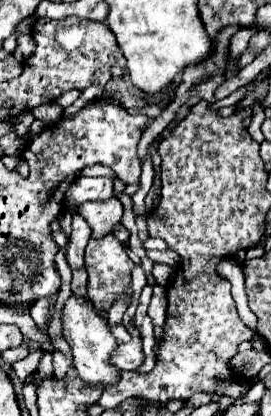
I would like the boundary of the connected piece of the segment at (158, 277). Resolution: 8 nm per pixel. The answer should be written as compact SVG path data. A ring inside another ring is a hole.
M153 264L153 270L151 270L151 274L153 274L153 278L155 278L155 282L157 284L161 284L161 286L169 286L169 282L173 280L173 266L167 266L167 264Z

